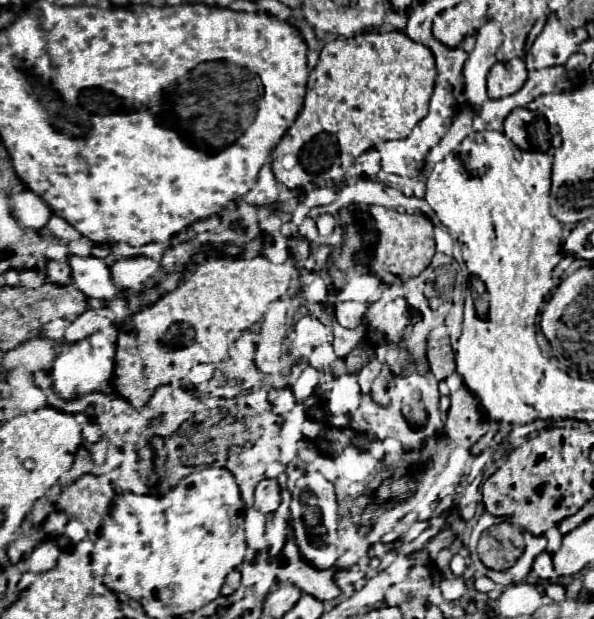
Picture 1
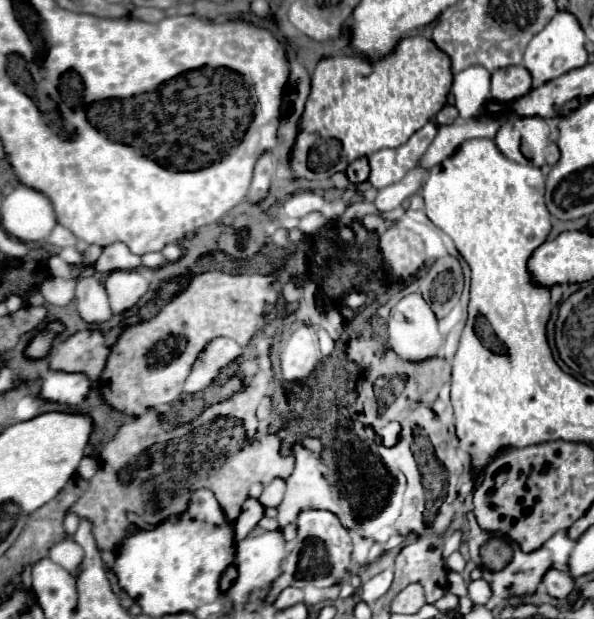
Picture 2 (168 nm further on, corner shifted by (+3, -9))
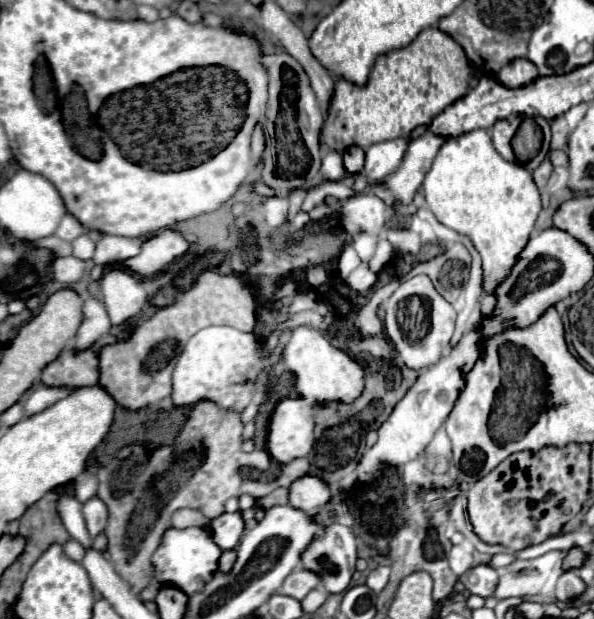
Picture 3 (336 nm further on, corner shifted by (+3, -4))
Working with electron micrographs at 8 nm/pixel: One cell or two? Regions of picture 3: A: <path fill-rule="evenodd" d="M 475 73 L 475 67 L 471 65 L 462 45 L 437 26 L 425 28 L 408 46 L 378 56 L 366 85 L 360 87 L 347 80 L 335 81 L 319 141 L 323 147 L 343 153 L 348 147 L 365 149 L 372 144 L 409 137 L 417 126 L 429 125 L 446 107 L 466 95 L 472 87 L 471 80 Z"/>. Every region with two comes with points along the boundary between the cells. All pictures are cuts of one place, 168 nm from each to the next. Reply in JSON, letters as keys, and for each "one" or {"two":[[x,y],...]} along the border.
{"A":"one"}

